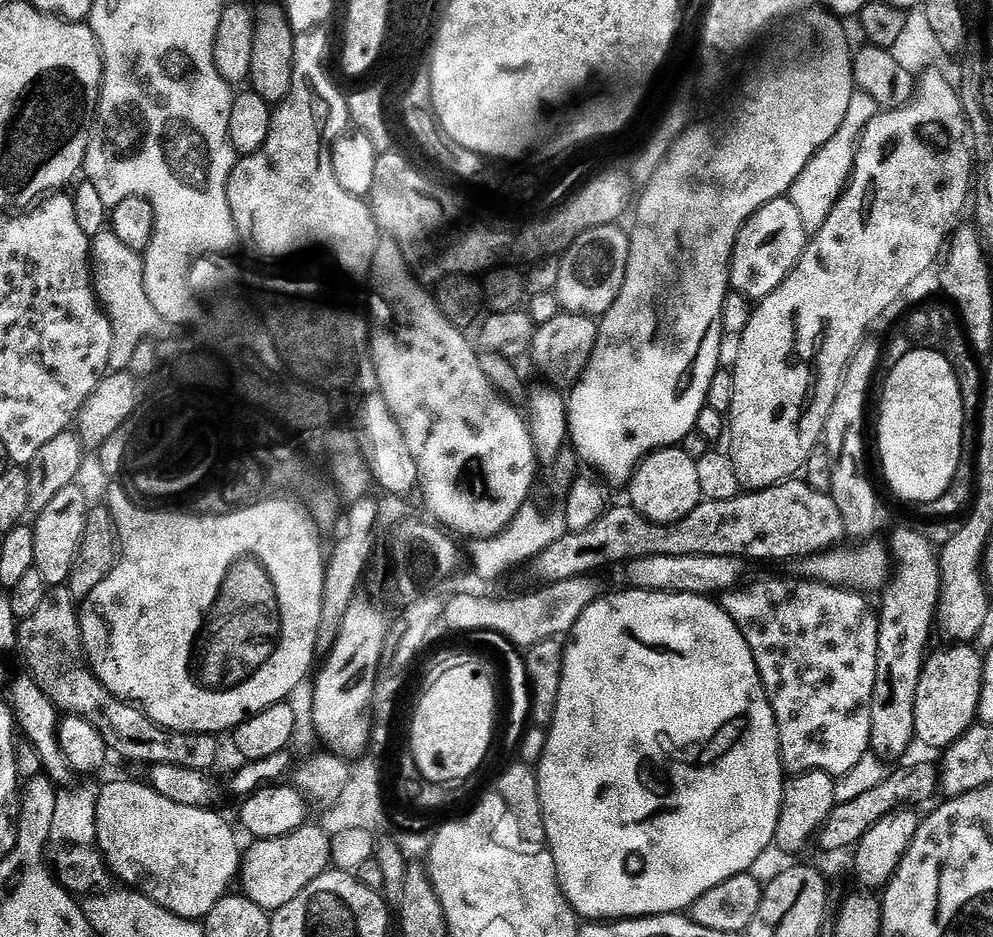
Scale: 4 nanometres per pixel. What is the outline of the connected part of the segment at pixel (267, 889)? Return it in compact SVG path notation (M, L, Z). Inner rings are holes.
M306 822L285 836L256 840L249 848L247 845L240 862L238 884L244 887L241 888L243 895L254 902L254 906L271 914L286 906L286 902L294 902L294 898L298 898L298 894L302 894L302 890L314 882L314 878L329 871L331 864L332 836L315 828L312 822Z

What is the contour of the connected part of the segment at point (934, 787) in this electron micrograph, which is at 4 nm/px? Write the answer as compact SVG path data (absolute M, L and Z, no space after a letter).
M935 763L916 764L913 768L900 768L889 771L887 778L874 790L868 790L859 798L854 798L845 804L837 804L833 808L828 819L819 828L818 839L820 838L821 853L832 850L842 850L843 848L855 849L860 839L866 835L878 821L893 809L901 807L903 802L909 805L924 804L932 795L937 795L939 783L938 768Z

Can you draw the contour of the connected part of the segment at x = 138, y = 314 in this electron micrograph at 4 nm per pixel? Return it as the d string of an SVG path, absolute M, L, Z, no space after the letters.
M105 230L91 237L90 267L96 299L112 327L109 369L113 372L127 372L134 350L138 350L144 340L153 337L153 333L162 327L160 309L154 306L150 294L146 294L144 257L139 251L126 246L116 233Z

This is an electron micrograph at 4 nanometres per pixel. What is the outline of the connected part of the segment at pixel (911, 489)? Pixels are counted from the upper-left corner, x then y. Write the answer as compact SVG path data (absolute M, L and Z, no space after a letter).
M916 348L898 366L887 373L884 397L880 400L880 460L884 463L884 476L896 496L912 504L926 506L950 486L958 470L958 462L966 454L964 446L964 403L958 378L943 351Z

